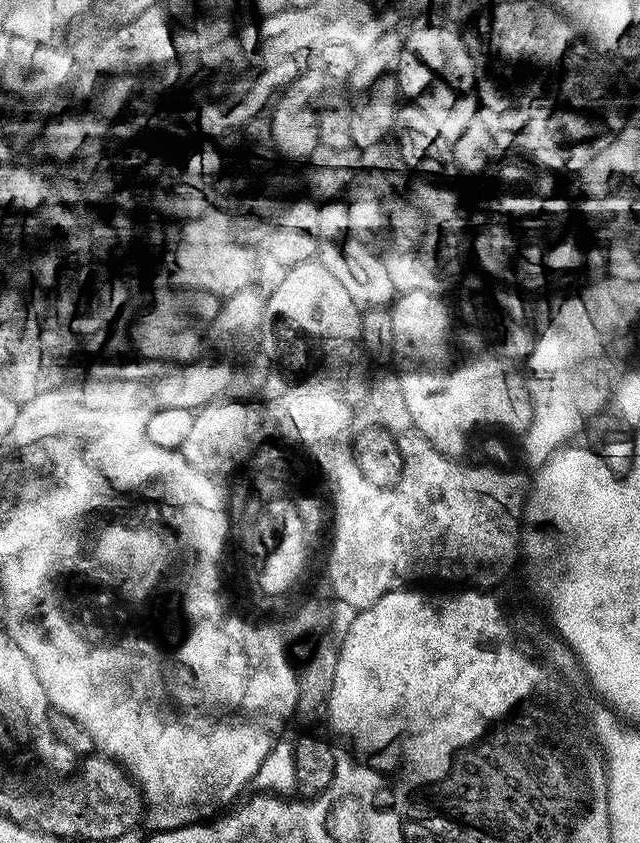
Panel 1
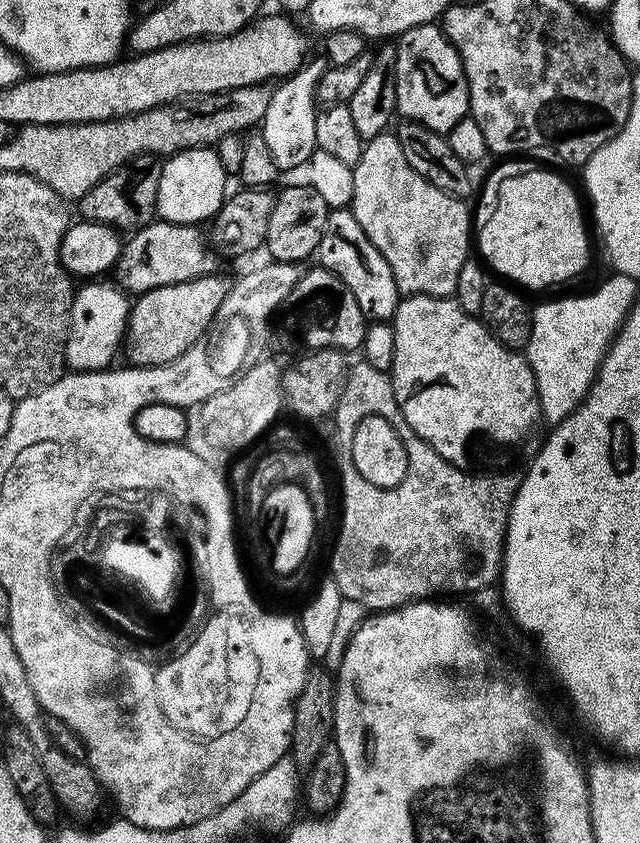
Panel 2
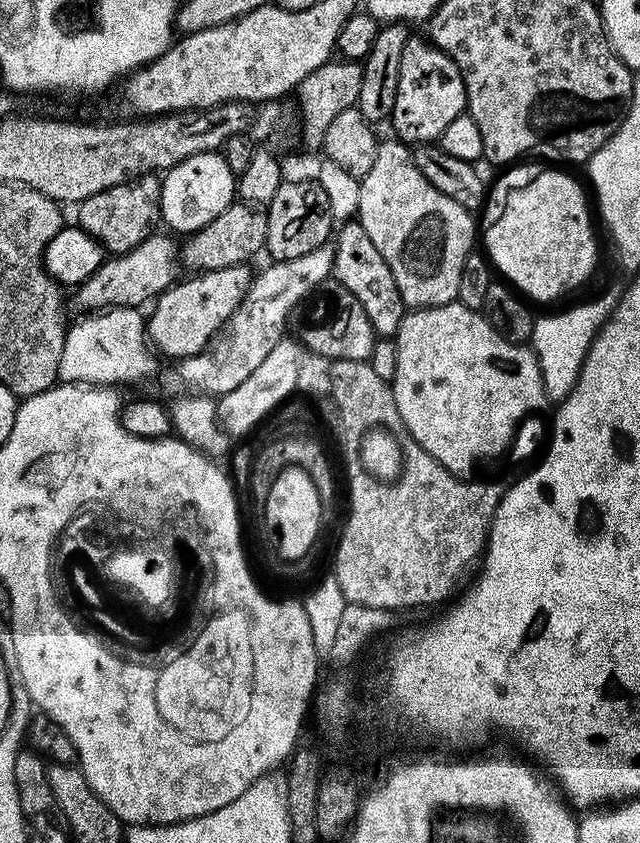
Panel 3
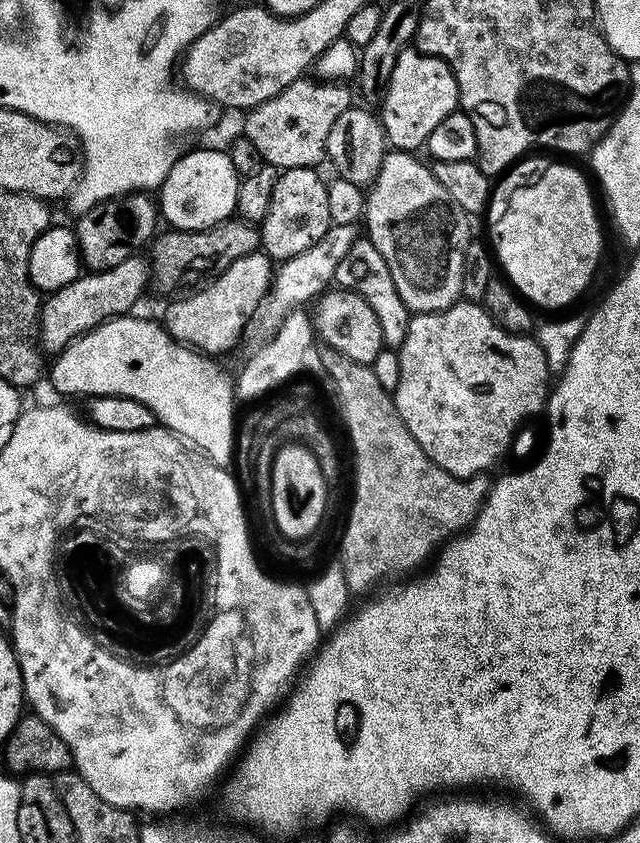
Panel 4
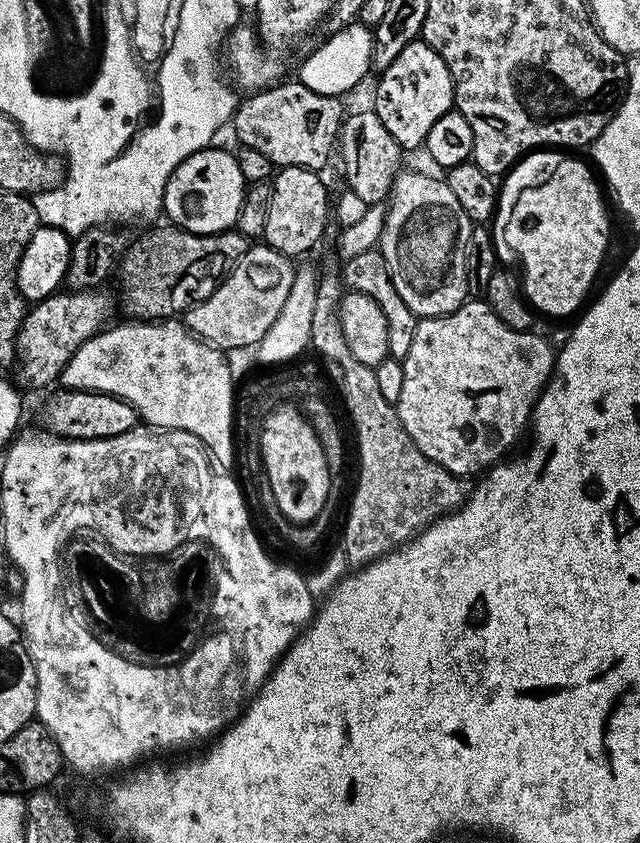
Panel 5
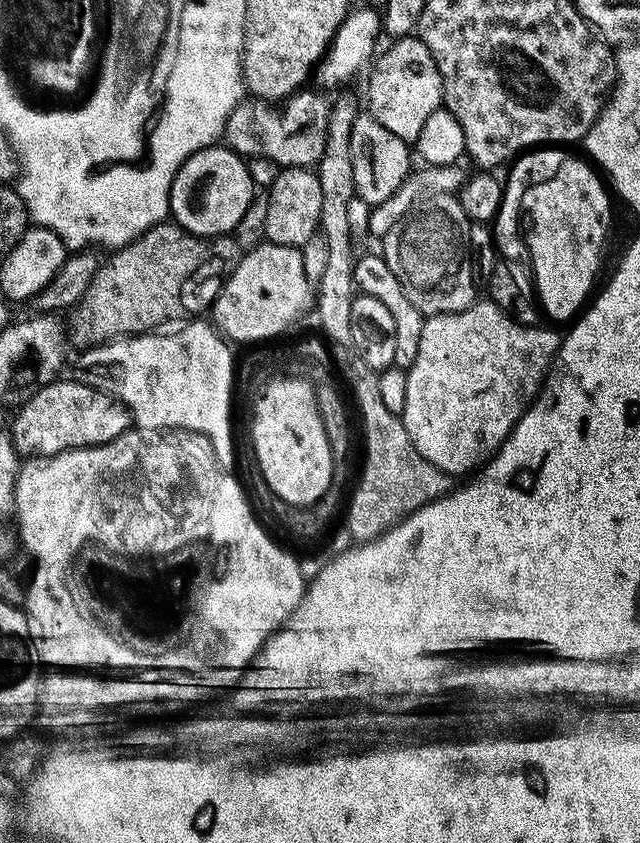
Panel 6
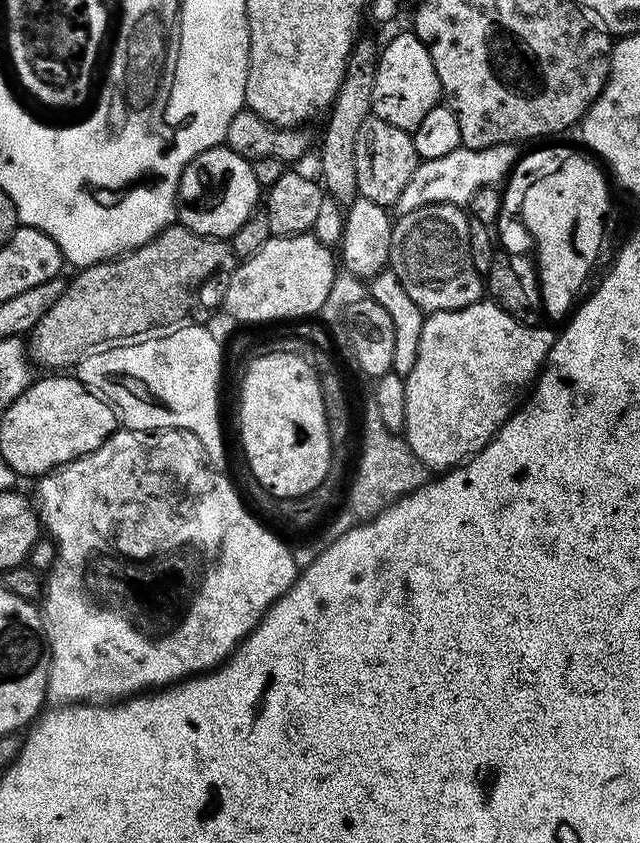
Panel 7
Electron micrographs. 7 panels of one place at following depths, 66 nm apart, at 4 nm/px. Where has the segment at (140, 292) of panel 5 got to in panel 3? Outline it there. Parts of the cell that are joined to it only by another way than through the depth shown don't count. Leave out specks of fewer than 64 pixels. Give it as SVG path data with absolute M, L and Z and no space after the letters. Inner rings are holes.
M234 202L214 222L200 228L187 237L188 245L183 245L182 260L197 264L200 272L210 272L214 268L231 268L233 264L247 265L248 260L265 251L268 243L268 218L259 207L243 202Z

